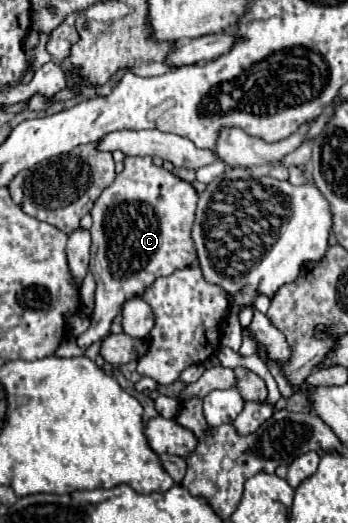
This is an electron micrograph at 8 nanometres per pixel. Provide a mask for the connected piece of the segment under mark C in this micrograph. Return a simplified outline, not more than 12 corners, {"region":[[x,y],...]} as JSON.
{"region":[[149,156],[91,210],[91,326],[195,260],[199,196]]}

